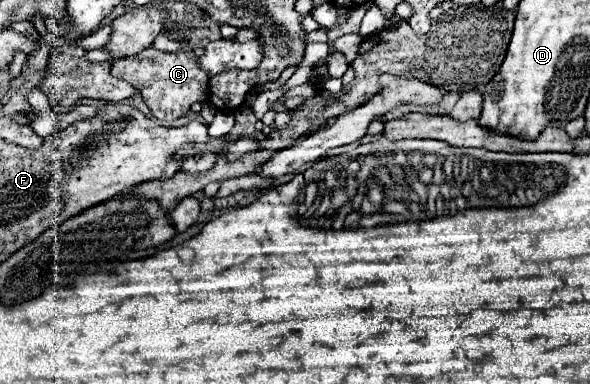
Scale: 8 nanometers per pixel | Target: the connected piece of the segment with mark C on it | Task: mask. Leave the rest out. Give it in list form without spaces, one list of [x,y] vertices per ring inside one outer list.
[[[147,48],[133,58],[123,58],[123,60],[113,62],[111,64],[111,76],[133,84],[141,92],[141,96],[143,96],[145,104],[149,106],[149,110],[153,112],[153,116],[157,120],[161,120],[163,124],[185,116],[195,102],[207,100],[209,78],[199,68],[199,58],[189,48],[187,48],[187,52],[179,50],[177,54]]]

